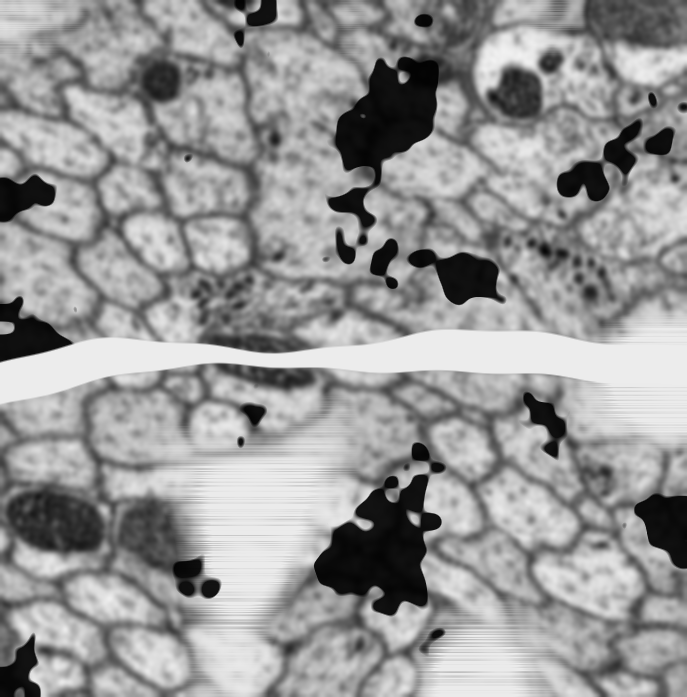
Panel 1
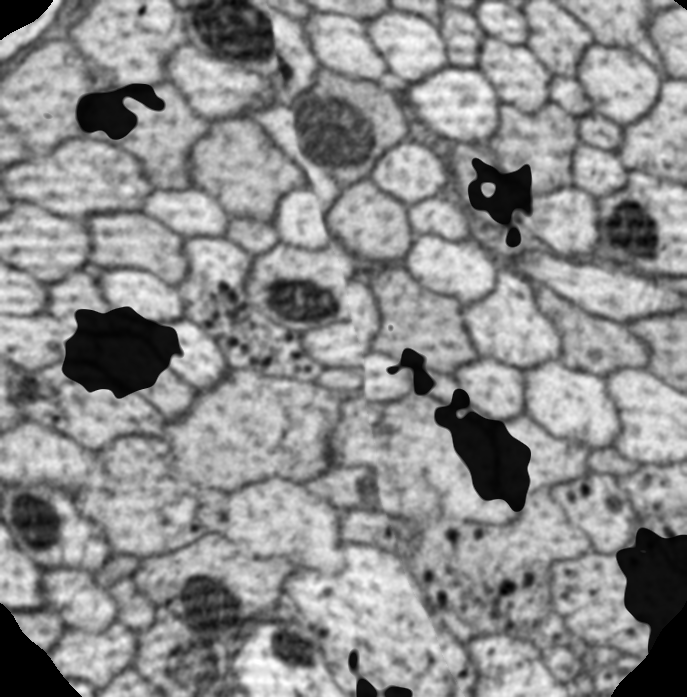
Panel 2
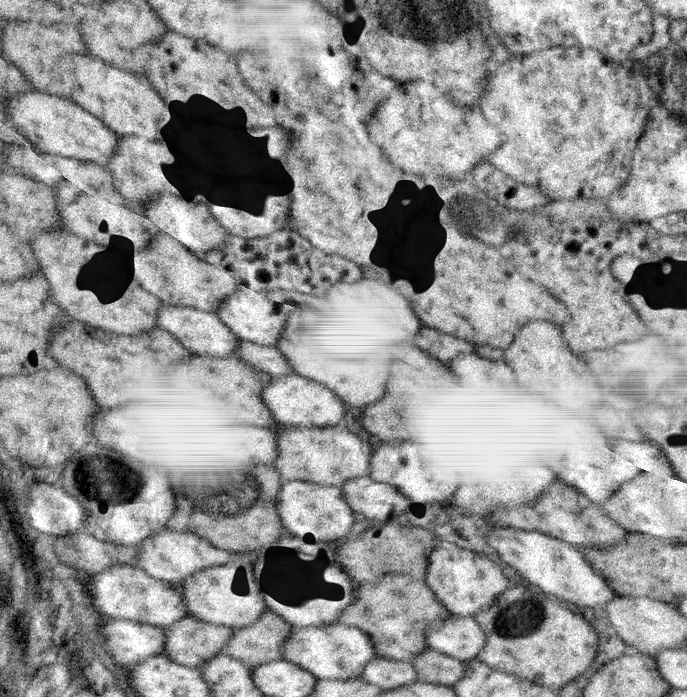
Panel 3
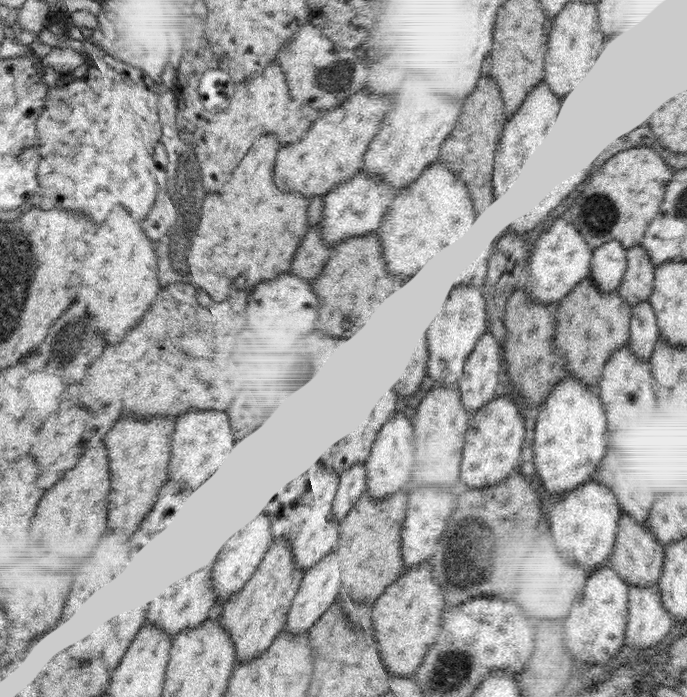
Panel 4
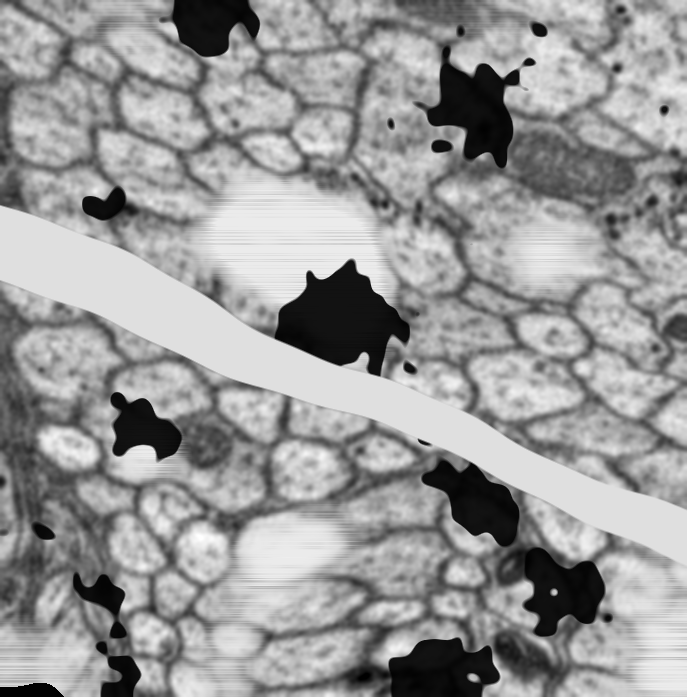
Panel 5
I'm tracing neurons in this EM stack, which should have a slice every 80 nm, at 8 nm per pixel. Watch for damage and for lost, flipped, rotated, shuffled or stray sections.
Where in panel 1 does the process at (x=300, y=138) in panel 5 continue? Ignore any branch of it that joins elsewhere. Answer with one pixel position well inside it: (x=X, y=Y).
(x=219, y=245)

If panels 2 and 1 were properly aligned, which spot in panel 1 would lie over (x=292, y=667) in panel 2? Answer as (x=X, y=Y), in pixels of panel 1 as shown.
(x=527, y=81)

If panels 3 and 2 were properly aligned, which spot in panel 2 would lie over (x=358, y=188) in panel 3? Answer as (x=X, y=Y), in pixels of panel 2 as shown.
(x=277, y=443)

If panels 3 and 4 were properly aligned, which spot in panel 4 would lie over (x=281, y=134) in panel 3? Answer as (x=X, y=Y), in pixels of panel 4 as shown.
(x=114, y=444)

